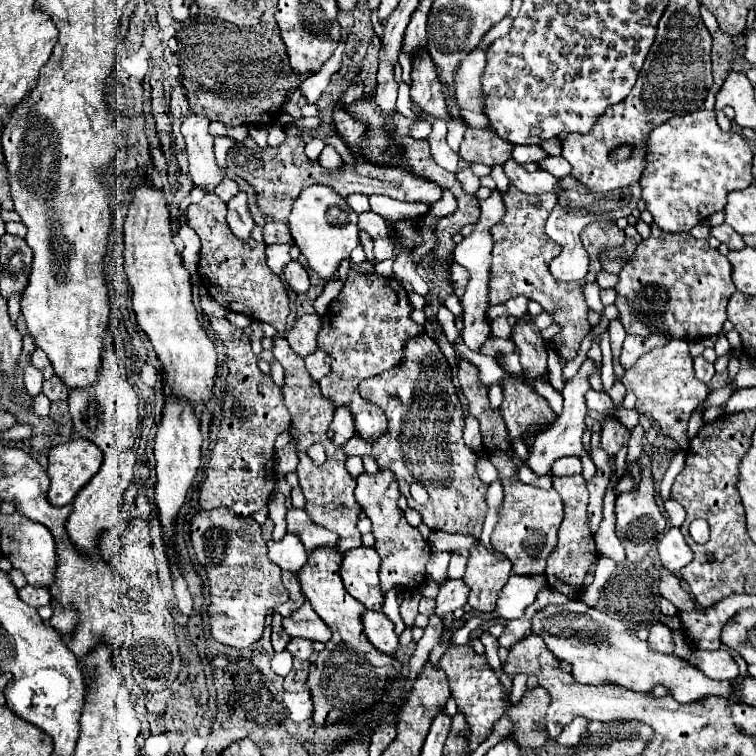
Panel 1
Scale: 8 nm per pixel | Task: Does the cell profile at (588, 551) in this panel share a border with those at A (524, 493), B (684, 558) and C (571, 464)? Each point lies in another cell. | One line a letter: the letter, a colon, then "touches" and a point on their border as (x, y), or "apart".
A: touches (558, 528)
B: apart
C: touches (567, 475)

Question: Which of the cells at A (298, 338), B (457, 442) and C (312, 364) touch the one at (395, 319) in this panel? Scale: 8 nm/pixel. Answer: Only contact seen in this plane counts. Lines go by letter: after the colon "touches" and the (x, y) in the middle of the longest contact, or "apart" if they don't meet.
A: touches (318, 332)
B: touches (378, 374)
C: touches (330, 362)

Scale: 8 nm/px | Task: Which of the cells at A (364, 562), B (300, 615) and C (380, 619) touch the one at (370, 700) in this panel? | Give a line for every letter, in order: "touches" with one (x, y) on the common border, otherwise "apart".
A: touches (344, 586)
B: touches (320, 618)
C: touches (368, 638)

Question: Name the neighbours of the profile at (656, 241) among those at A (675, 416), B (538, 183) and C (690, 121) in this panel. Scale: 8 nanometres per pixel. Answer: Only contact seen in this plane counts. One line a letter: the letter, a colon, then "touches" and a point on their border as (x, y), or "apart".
A: touches (680, 338)
B: apart
C: touches (668, 232)

